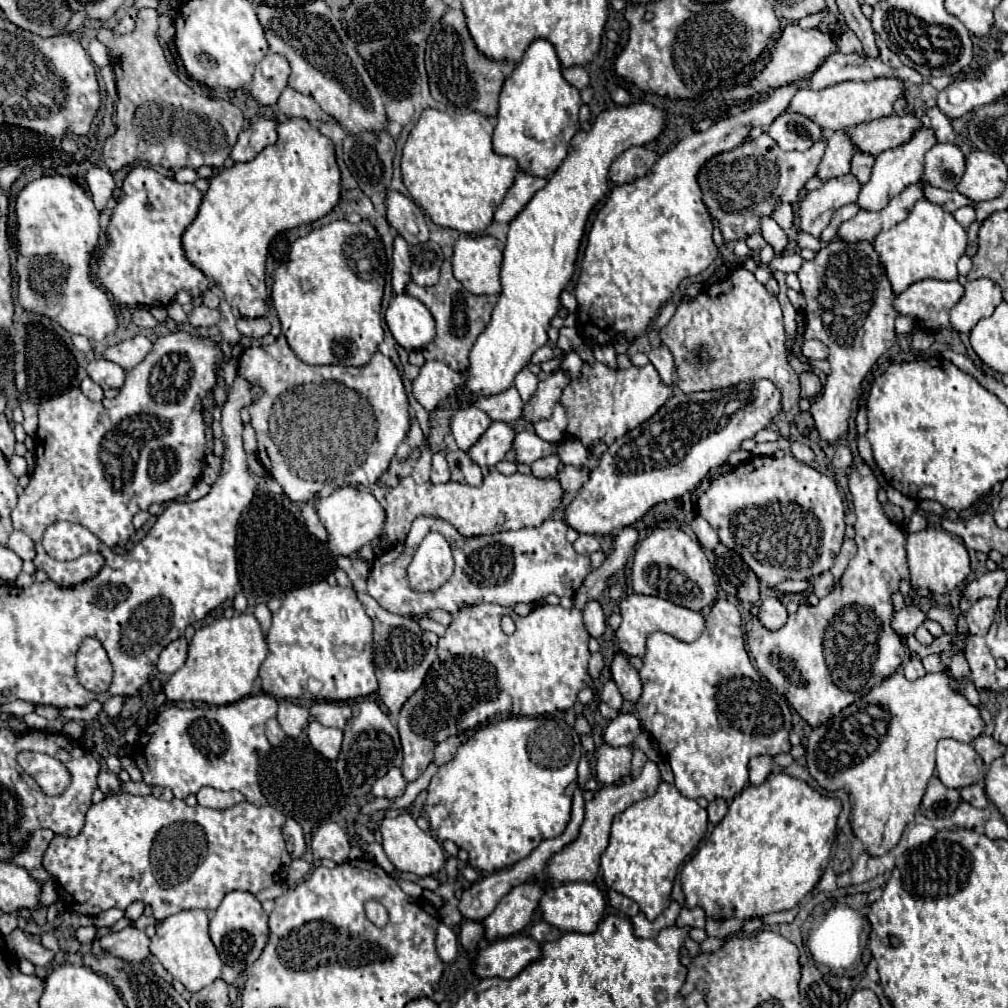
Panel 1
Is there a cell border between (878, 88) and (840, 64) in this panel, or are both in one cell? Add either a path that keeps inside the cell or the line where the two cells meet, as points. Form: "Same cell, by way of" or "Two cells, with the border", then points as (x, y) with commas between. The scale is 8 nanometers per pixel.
Two cells, with the border (804, 86), (820, 91), (825, 89), (825, 87), (843, 83), (843, 81), (872, 81), (879, 77), (899, 77), (909, 84)

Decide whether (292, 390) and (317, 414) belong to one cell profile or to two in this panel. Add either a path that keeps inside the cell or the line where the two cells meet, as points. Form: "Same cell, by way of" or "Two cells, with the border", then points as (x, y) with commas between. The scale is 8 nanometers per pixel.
Same cell, by way of (308, 397)

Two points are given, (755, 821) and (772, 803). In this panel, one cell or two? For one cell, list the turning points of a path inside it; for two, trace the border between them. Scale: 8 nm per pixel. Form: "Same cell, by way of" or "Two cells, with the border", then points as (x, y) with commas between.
Same cell, by way of (759, 809)

